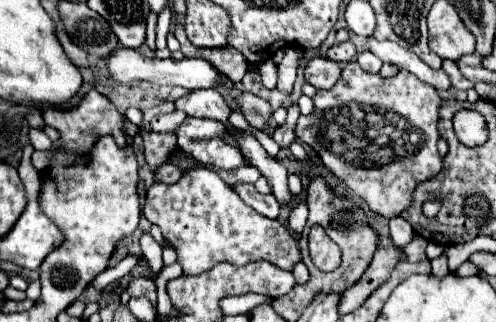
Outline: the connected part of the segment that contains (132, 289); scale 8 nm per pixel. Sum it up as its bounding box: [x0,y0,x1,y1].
[127,276,157,306]

